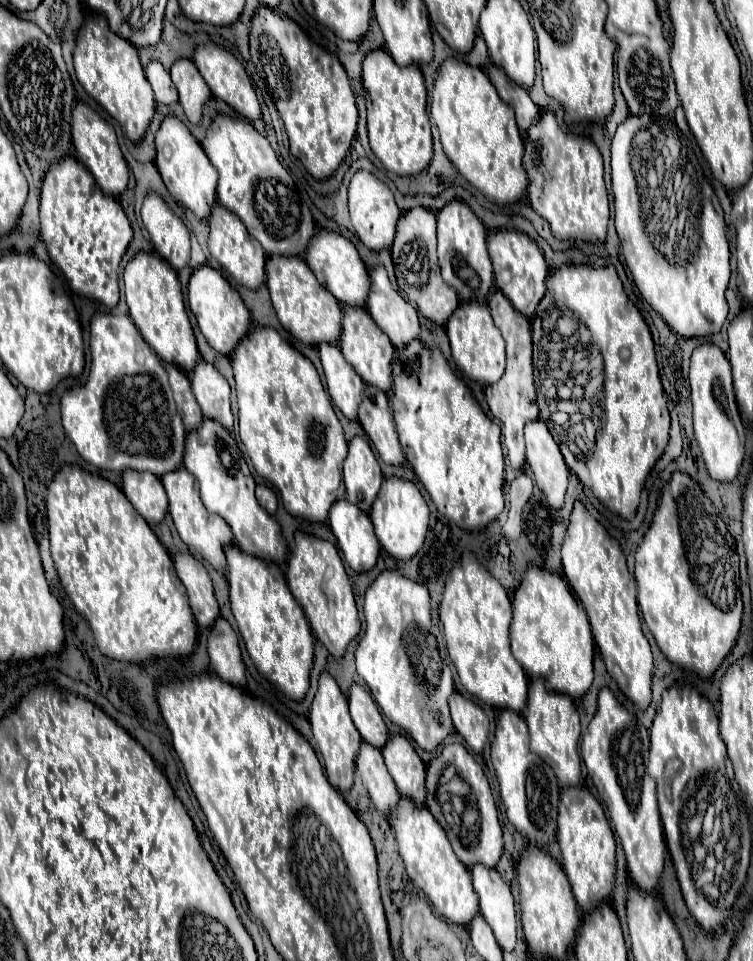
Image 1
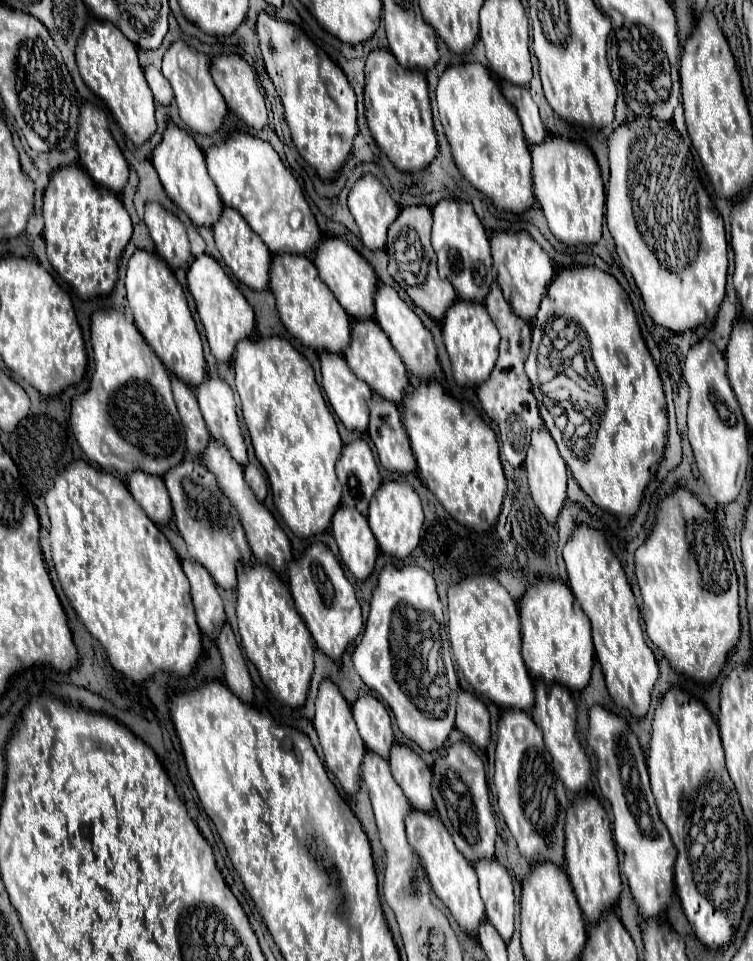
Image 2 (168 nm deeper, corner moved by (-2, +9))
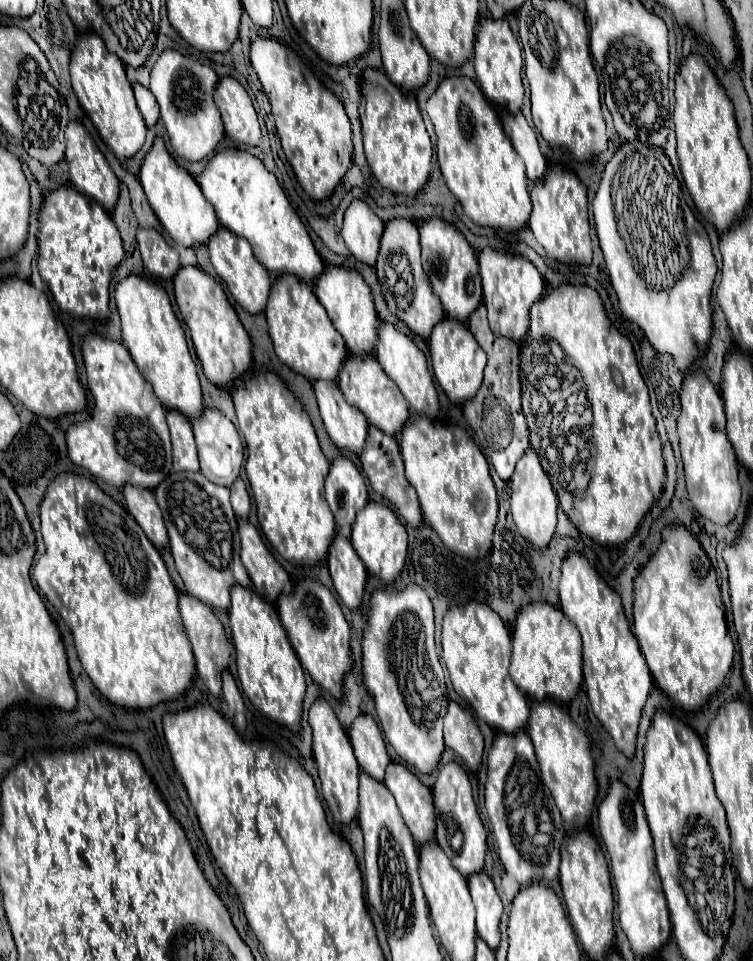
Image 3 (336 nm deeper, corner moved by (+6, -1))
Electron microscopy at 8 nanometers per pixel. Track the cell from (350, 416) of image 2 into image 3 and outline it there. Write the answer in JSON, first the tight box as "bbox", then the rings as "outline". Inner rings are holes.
{"bbox":[313,381,369,453],"outline":[[[315,381],[313,389],[331,441],[339,449],[359,453],[365,445],[369,429],[365,415],[345,401],[337,381]]]}

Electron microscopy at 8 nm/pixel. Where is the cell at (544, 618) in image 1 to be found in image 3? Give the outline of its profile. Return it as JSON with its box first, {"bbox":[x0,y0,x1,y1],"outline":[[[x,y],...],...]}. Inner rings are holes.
{"bbox":[509,603,583,703],"outline":[[[549,603],[525,605],[513,629],[513,653],[509,675],[515,685],[531,699],[549,697],[557,703],[569,703],[583,685],[582,640],[579,629],[567,619],[561,609]]]}

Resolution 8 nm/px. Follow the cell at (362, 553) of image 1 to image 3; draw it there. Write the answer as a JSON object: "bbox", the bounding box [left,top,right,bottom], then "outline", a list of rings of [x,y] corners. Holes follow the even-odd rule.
{"bbox":[327,533,367,609],"outline":[[[339,533],[333,537],[327,555],[327,565],[341,601],[349,609],[357,609],[363,601],[367,569],[361,557],[357,555],[355,547],[351,545],[349,537],[343,537]]]}

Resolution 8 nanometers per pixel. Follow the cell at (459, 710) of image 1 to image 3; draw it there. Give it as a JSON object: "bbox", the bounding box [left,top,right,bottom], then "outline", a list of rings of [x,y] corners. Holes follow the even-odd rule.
{"bbox":[445,701,483,771],"outline":[[[451,701],[445,715],[445,745],[453,749],[471,771],[477,771],[483,757],[483,735],[473,719],[459,703]]]}

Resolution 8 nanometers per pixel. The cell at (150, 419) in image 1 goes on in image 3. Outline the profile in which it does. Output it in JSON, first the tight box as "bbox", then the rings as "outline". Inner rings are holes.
{"bbox":[67,333,171,489],"outline":[[[89,333],[83,339],[83,361],[95,409],[87,421],[73,423],[67,429],[71,461],[115,487],[131,483],[155,489],[171,471],[171,437],[165,407],[121,341]]]}

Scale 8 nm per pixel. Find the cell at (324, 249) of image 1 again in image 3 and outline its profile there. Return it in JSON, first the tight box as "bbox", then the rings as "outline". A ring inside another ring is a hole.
{"bbox":[313,265,379,355],"outline":[[[327,265],[325,271],[321,273],[321,277],[317,277],[313,289],[315,289],[319,303],[329,313],[335,329],[343,335],[347,349],[355,355],[371,355],[373,347],[375,347],[379,317],[377,317],[377,311],[373,307],[371,289],[363,281],[363,277],[355,269]]]}

